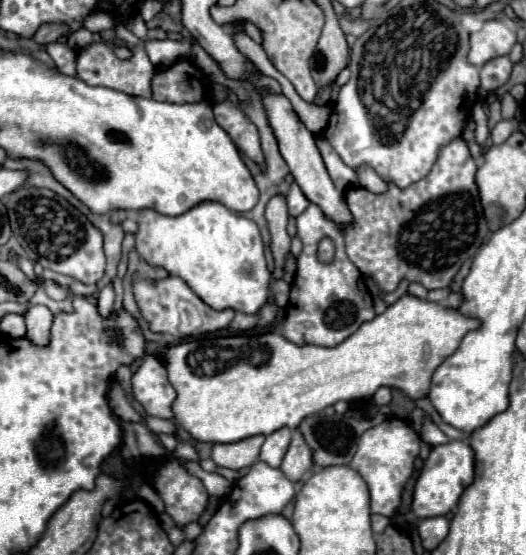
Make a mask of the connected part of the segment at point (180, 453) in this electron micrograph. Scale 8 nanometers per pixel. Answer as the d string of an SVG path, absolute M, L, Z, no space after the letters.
M178 442L176 450L174 450L174 456L176 456L178 460L198 460L196 450L194 450L192 444L188 444L188 442Z

